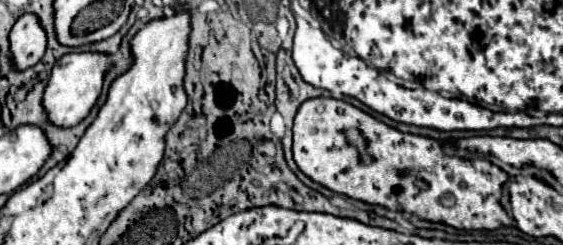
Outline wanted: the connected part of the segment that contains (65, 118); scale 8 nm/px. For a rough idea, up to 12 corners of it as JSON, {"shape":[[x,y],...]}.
{"shape":[[63,55],[43,91],[49,123],[75,127],[95,105],[109,57]]}

